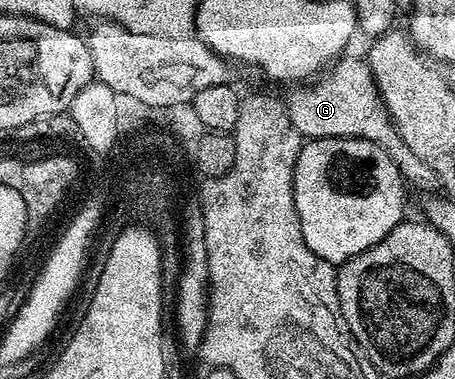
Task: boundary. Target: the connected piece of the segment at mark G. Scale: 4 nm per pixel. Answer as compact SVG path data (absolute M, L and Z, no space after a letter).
M363 56L339 58L315 83L301 84L286 97L288 114L294 127L300 132L301 138L315 139L318 137L361 137L370 139L370 143L378 143L390 159L400 166L400 173L409 186L417 185L420 189L437 188L438 182L434 171L406 147L402 135L392 122L392 116L386 111L383 99L371 73L371 67Z

